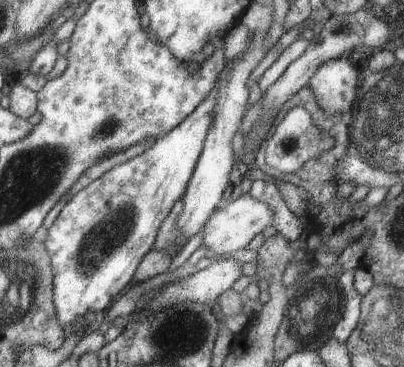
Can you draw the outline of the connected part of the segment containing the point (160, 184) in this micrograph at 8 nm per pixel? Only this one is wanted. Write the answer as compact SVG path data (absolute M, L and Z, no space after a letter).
M239 21L226 32L222 39L224 40L223 55L226 63L224 63L224 69L220 71L218 79L214 81L210 93L204 97L204 101L200 101L200 104L196 105L196 109L177 127L168 131L163 137L156 138L152 147L148 147L140 155L124 163L115 165L84 189L80 189L78 193L72 195L62 206L52 225L48 227L48 235L43 246L49 254L53 276L54 310L60 327L67 330L68 325L75 324L74 319L83 316L86 311L102 315L132 285L132 275L136 273L136 267L142 261L142 257L152 249L152 243L154 243L164 217L168 217L174 201L182 199L182 195L186 193L186 185L192 176L203 147L204 137L212 122L214 93L218 89L218 83L228 73L228 65L232 65L232 61L240 53L244 53L244 49L248 49L248 45L250 45L250 33Z

